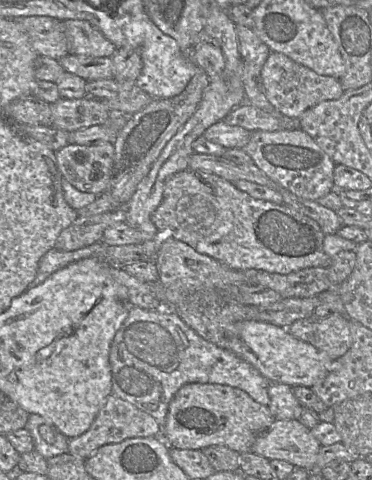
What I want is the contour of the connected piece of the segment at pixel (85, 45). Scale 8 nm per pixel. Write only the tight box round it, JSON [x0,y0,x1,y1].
[62,20,117,57]

